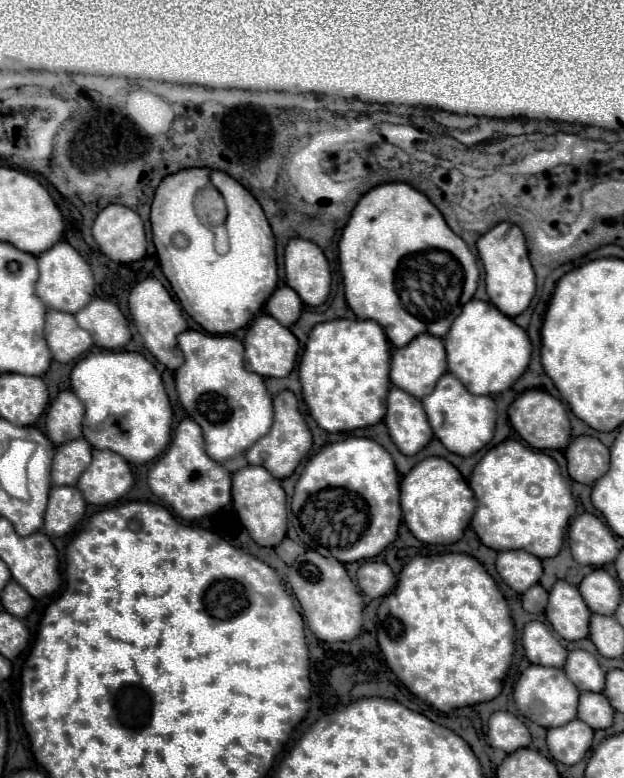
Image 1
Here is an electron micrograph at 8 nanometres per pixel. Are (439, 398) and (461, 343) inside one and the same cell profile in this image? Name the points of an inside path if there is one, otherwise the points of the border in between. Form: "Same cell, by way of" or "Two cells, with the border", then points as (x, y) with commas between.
Two cells, with the border (448, 371), (451, 374), (453, 374), (455, 378), (458, 378), (463, 383), (463, 386), (465, 386), (465, 388), (471, 394), (494, 396)

